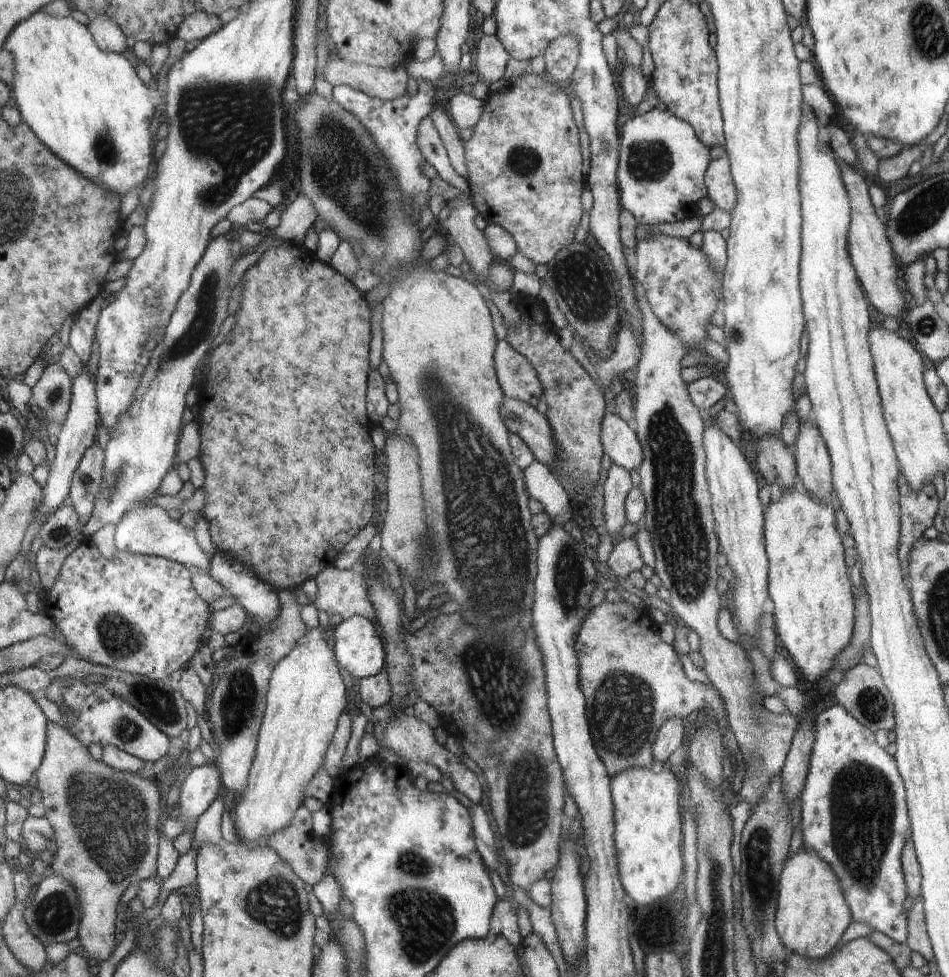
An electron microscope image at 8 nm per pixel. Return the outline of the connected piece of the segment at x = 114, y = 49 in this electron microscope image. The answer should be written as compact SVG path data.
M96 17L89 22L87 29L94 42L104 52L129 54L129 38L122 32L119 24L108 17Z

